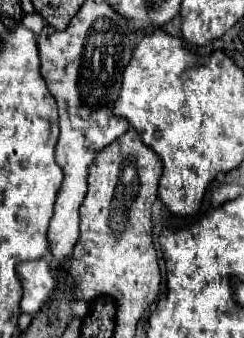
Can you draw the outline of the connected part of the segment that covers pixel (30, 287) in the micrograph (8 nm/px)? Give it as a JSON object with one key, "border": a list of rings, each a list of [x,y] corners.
{"border":[[[44,258],[32,260],[32,262],[22,262],[18,268],[18,278],[22,282],[22,300],[20,308],[26,314],[36,314],[42,304],[52,296],[54,292],[54,276]]]}

